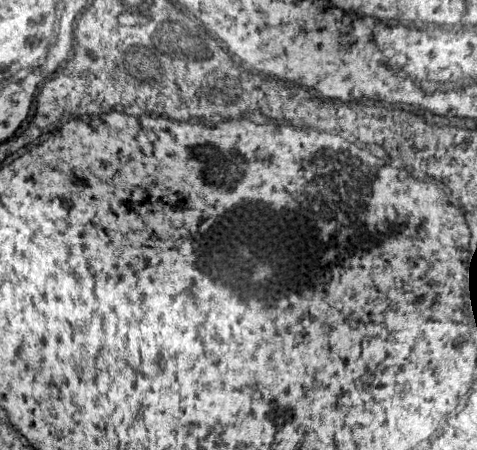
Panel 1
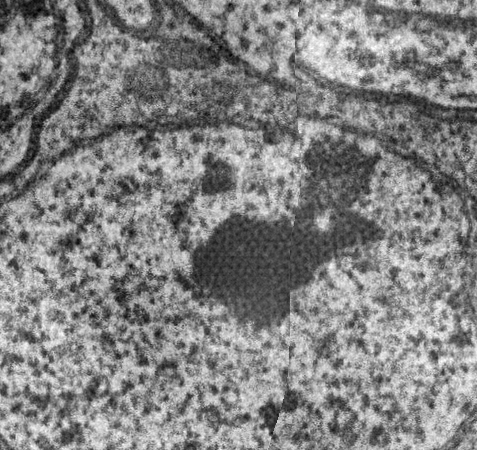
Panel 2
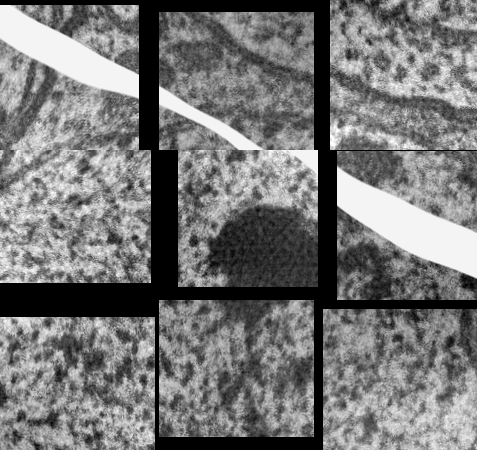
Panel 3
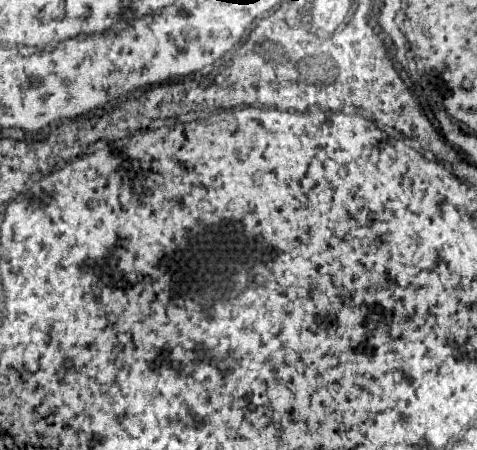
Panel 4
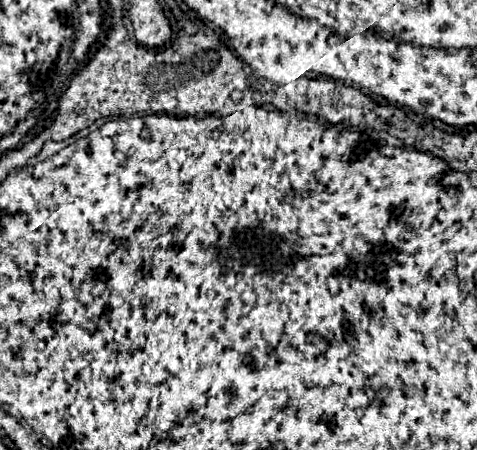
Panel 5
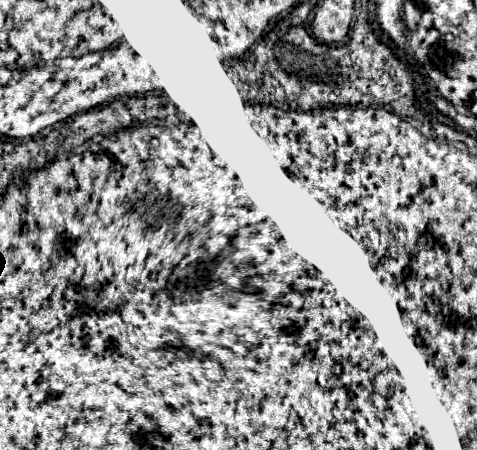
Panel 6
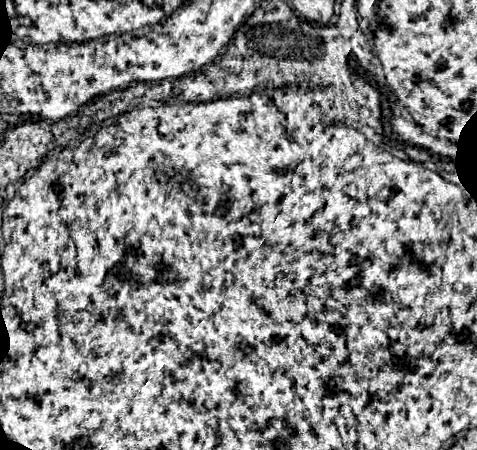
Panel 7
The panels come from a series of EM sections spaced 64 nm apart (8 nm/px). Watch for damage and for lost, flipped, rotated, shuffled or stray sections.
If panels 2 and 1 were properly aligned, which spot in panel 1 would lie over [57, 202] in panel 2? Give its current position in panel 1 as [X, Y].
[56, 165]

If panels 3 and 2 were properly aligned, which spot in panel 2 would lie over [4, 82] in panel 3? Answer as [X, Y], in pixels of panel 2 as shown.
[34, 69]

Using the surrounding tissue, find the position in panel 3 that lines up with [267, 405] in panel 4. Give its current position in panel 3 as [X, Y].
[185, 427]

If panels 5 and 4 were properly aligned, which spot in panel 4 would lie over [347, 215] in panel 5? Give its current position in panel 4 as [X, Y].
[129, 224]

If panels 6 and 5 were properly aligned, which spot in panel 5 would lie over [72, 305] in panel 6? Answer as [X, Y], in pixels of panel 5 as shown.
[383, 268]

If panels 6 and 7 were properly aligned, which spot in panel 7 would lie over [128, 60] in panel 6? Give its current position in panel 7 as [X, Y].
[149, 47]

